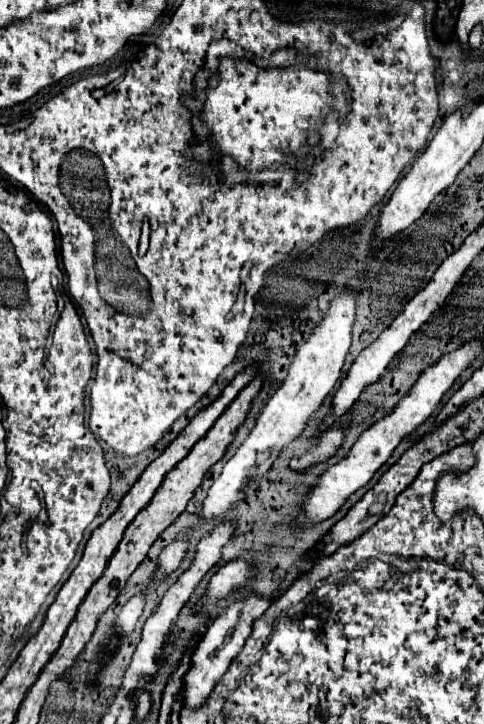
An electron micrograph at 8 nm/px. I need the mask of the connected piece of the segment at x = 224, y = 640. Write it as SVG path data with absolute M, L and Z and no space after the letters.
M248 596L240 602L230 604L226 610L222 610L216 620L208 626L202 642L198 644L198 650L192 656L192 670L186 674L186 686L184 686L184 706L186 708L200 708L202 702L206 702L206 698L210 696L210 690L214 688L214 684L222 678L222 674L226 674L232 658L242 650L246 638L252 632L252 622L256 618L260 618L260 614L270 606L270 600L262 600L260 596Z

